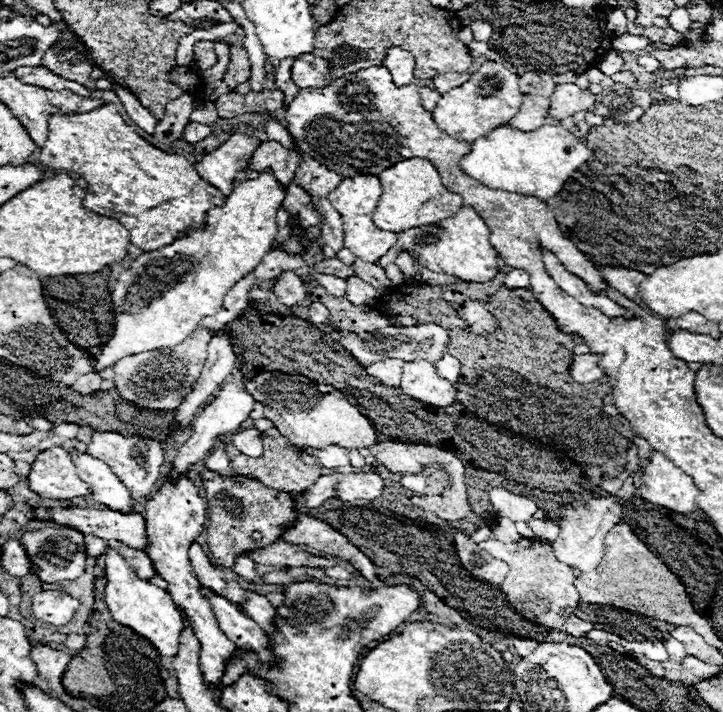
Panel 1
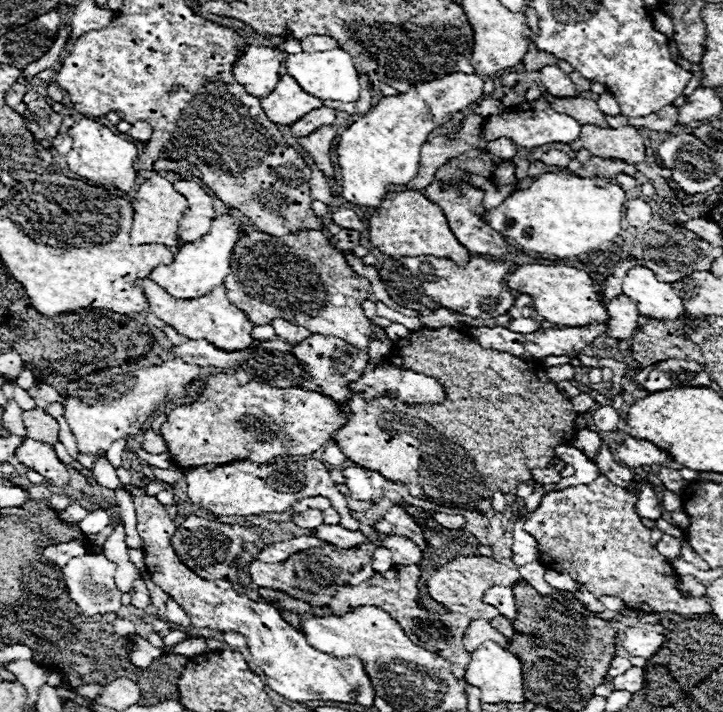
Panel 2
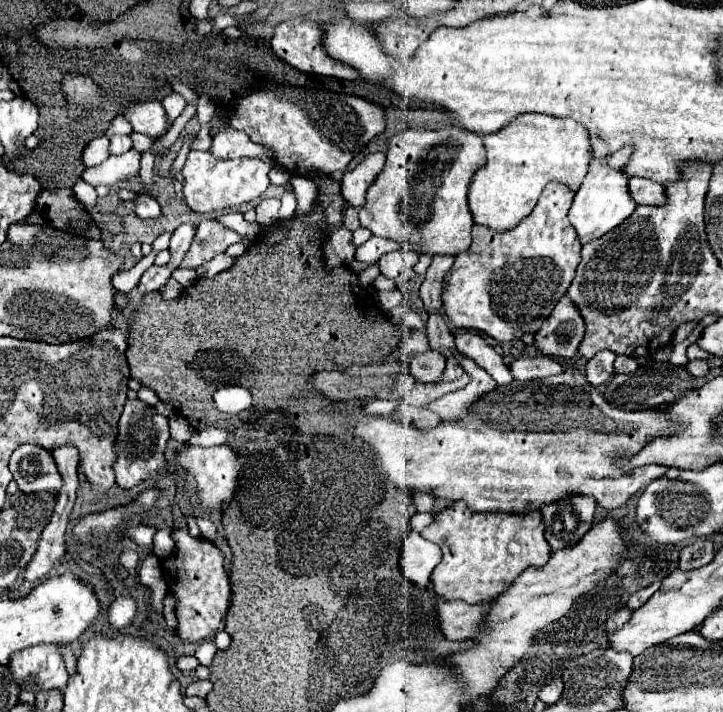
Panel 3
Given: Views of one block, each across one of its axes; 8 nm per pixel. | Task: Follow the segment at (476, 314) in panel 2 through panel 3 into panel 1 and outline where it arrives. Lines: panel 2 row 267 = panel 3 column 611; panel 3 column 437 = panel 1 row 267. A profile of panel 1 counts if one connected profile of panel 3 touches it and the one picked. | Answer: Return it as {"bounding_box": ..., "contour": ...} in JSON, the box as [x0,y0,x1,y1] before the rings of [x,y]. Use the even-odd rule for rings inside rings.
{"bounding_box":[378,206,500,282],"contour":[[[462,206],[452,218],[440,220],[438,224],[430,224],[426,228],[412,228],[410,232],[398,234],[398,244],[386,256],[382,256],[378,264],[384,268],[394,262],[400,250],[408,250],[412,258],[420,260],[432,272],[450,274],[466,282],[488,282],[496,276],[500,258],[498,252],[494,252],[494,248],[488,244],[488,234],[490,230],[478,216],[478,212],[474,208]]]}

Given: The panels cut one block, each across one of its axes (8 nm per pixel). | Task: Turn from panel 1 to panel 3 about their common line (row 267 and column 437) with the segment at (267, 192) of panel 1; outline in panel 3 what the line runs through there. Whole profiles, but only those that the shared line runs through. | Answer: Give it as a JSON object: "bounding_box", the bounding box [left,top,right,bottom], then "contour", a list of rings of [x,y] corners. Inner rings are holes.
{"bounding_box":[360,126,486,256],"contour":[[[446,126],[446,128],[440,128],[440,130],[404,130],[404,132],[396,134],[396,136],[392,136],[388,152],[386,152],[386,166],[384,166],[382,174],[376,178],[374,186],[370,186],[370,190],[366,192],[366,204],[360,210],[360,224],[364,228],[368,228],[374,236],[382,236],[382,238],[398,240],[398,242],[408,240],[408,244],[412,244],[414,248],[418,248],[418,254],[428,254],[428,256],[458,256],[460,252],[468,250],[468,246],[470,246],[470,228],[474,224],[474,220],[470,218],[470,210],[466,206],[468,182],[474,176],[474,170],[478,166],[482,166],[484,160],[486,160],[486,156],[484,156],[484,150],[482,150],[482,136],[470,134],[468,130],[462,130],[460,126]]]}

